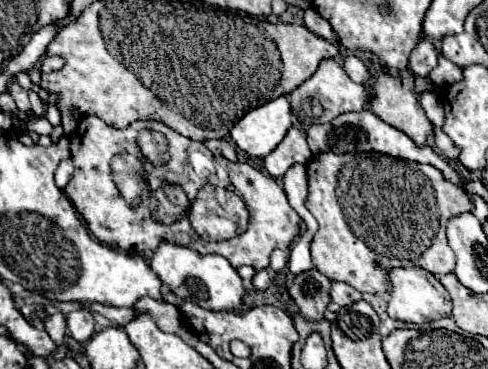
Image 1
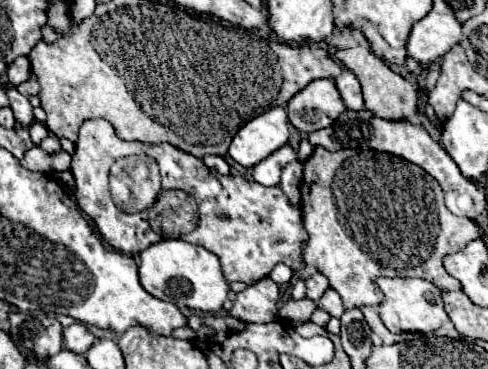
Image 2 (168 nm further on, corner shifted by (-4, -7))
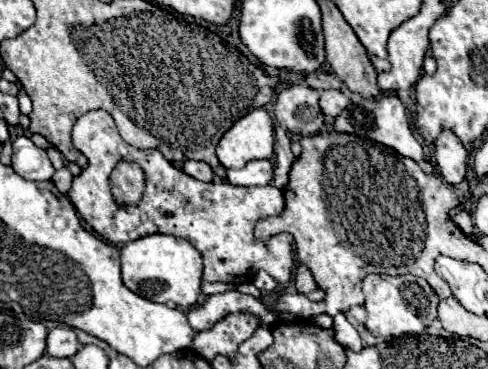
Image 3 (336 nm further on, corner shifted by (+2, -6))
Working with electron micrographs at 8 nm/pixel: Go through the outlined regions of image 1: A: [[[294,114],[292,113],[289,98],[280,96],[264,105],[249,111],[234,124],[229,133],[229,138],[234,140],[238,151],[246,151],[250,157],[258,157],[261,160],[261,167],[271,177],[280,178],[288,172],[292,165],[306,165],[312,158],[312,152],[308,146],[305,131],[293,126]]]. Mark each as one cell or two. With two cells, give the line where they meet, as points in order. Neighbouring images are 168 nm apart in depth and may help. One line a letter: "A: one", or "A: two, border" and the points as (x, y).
A: two, border (292, 125), (280, 142), (261, 160)

